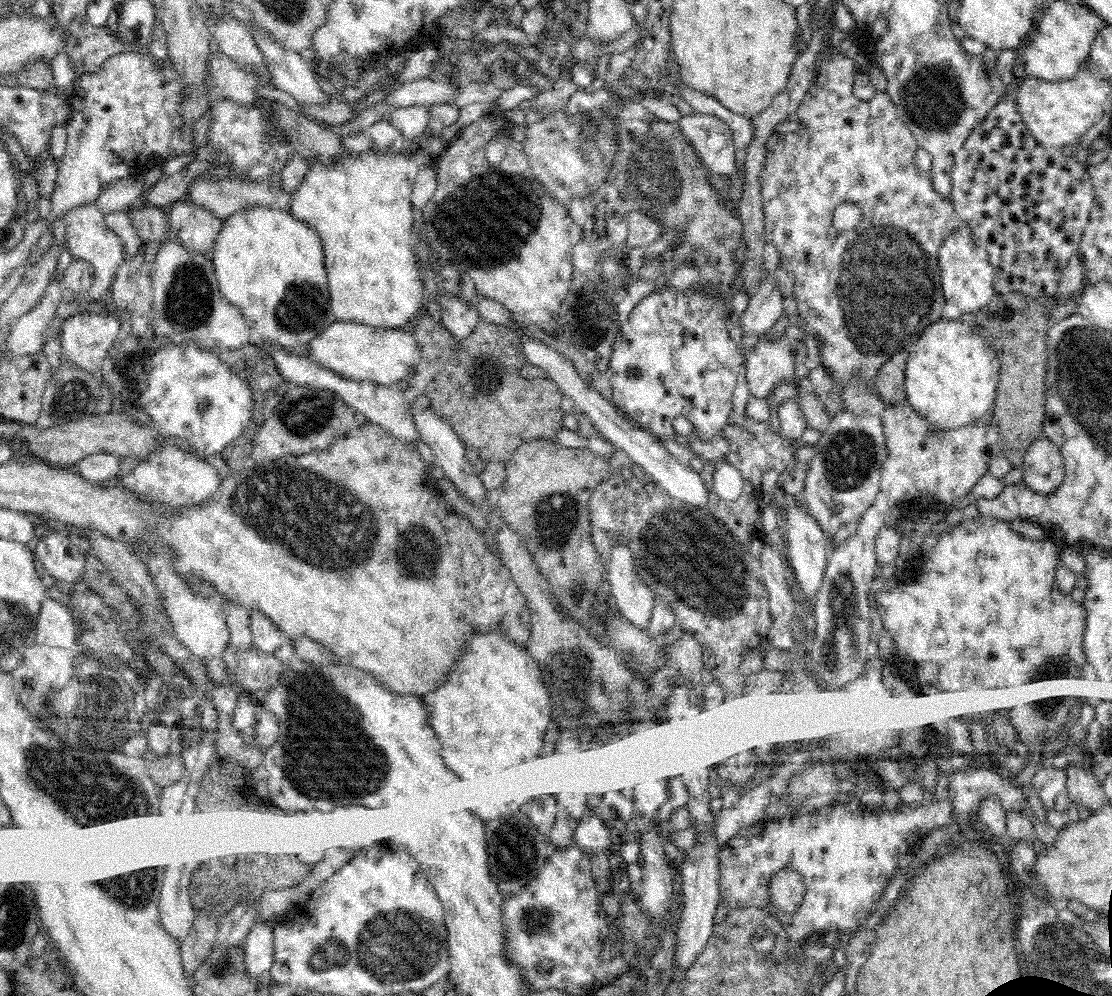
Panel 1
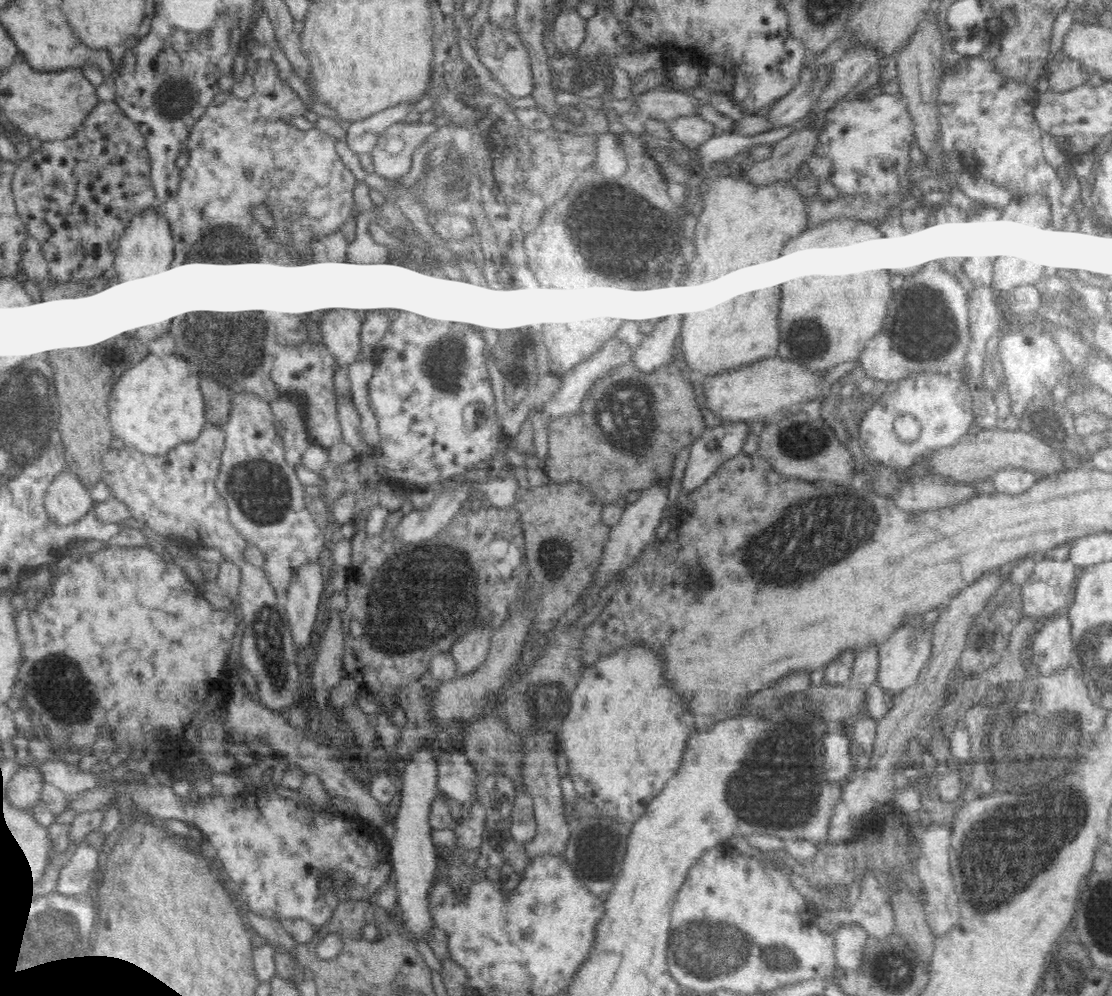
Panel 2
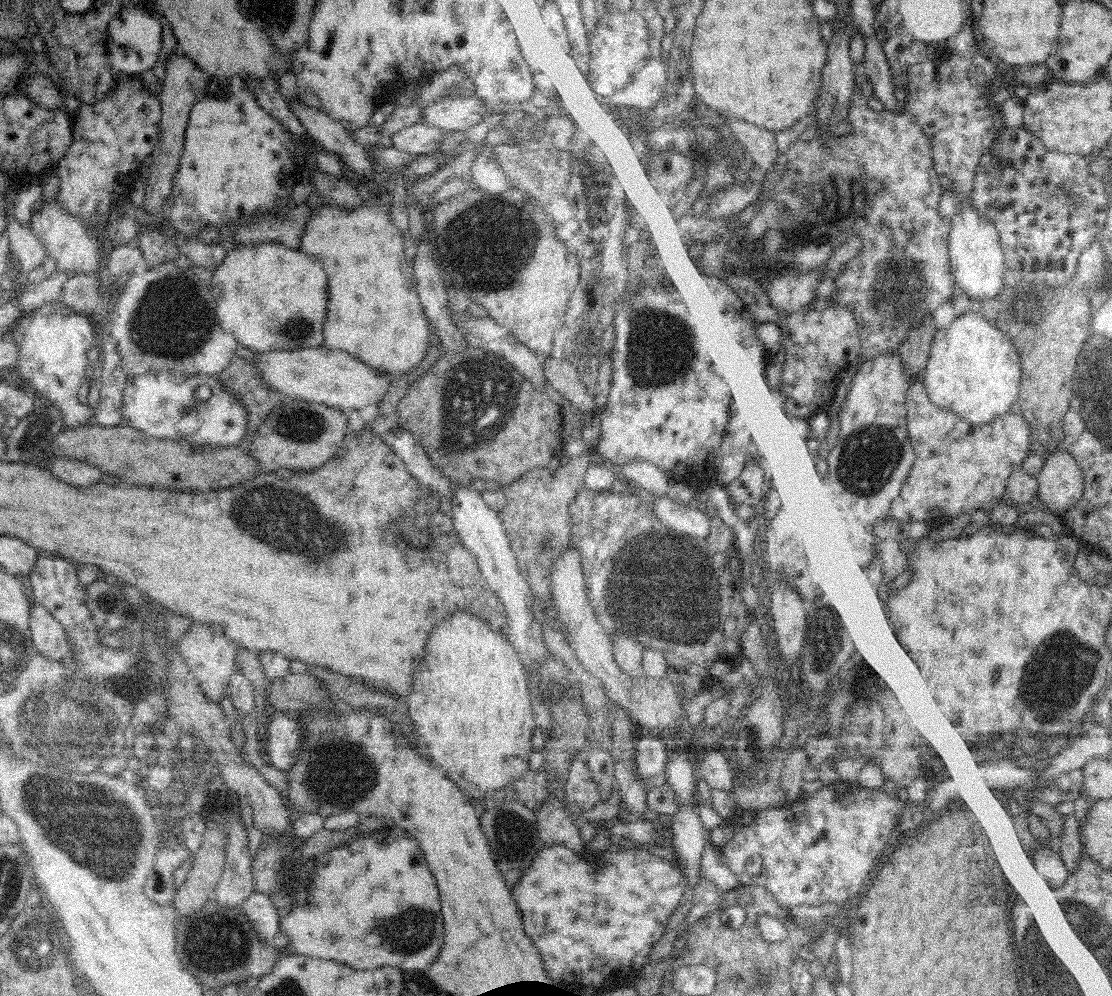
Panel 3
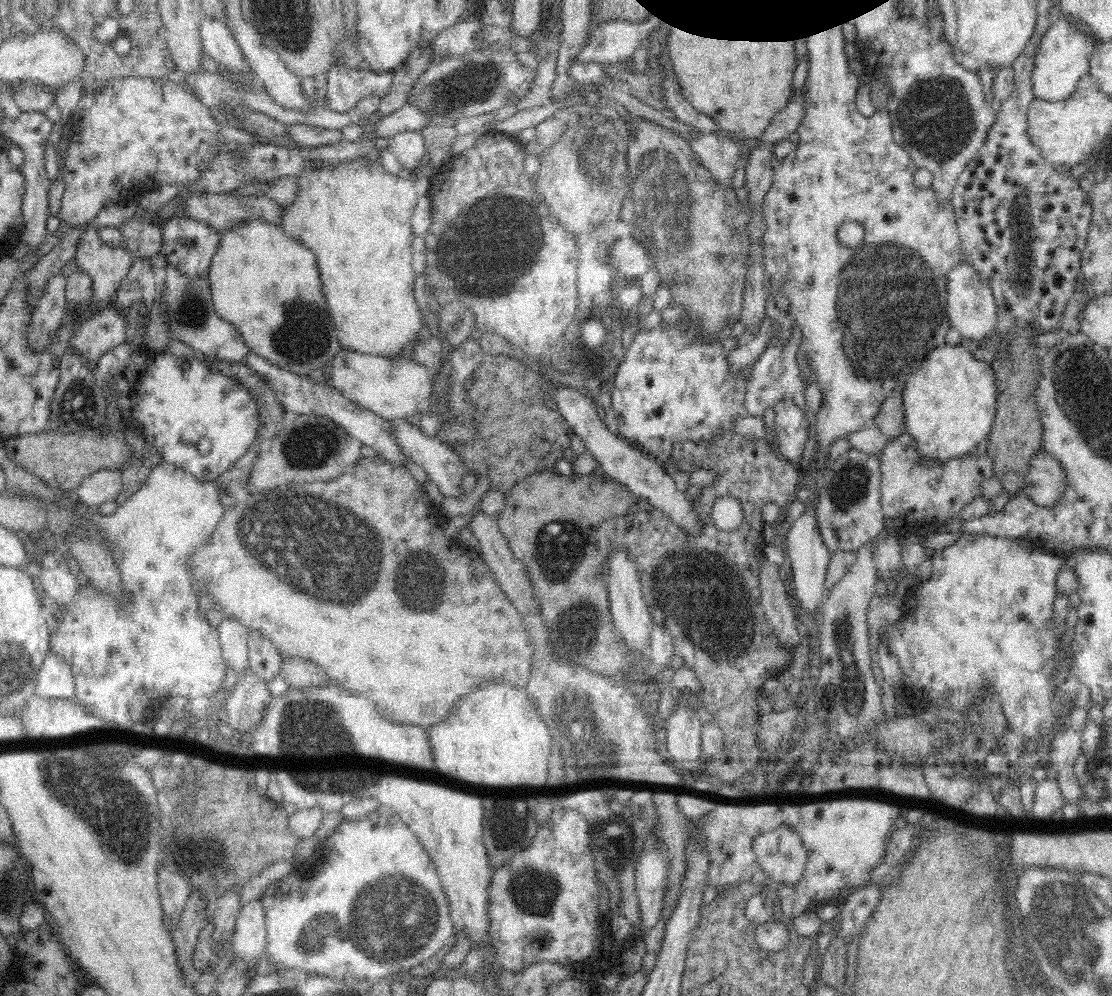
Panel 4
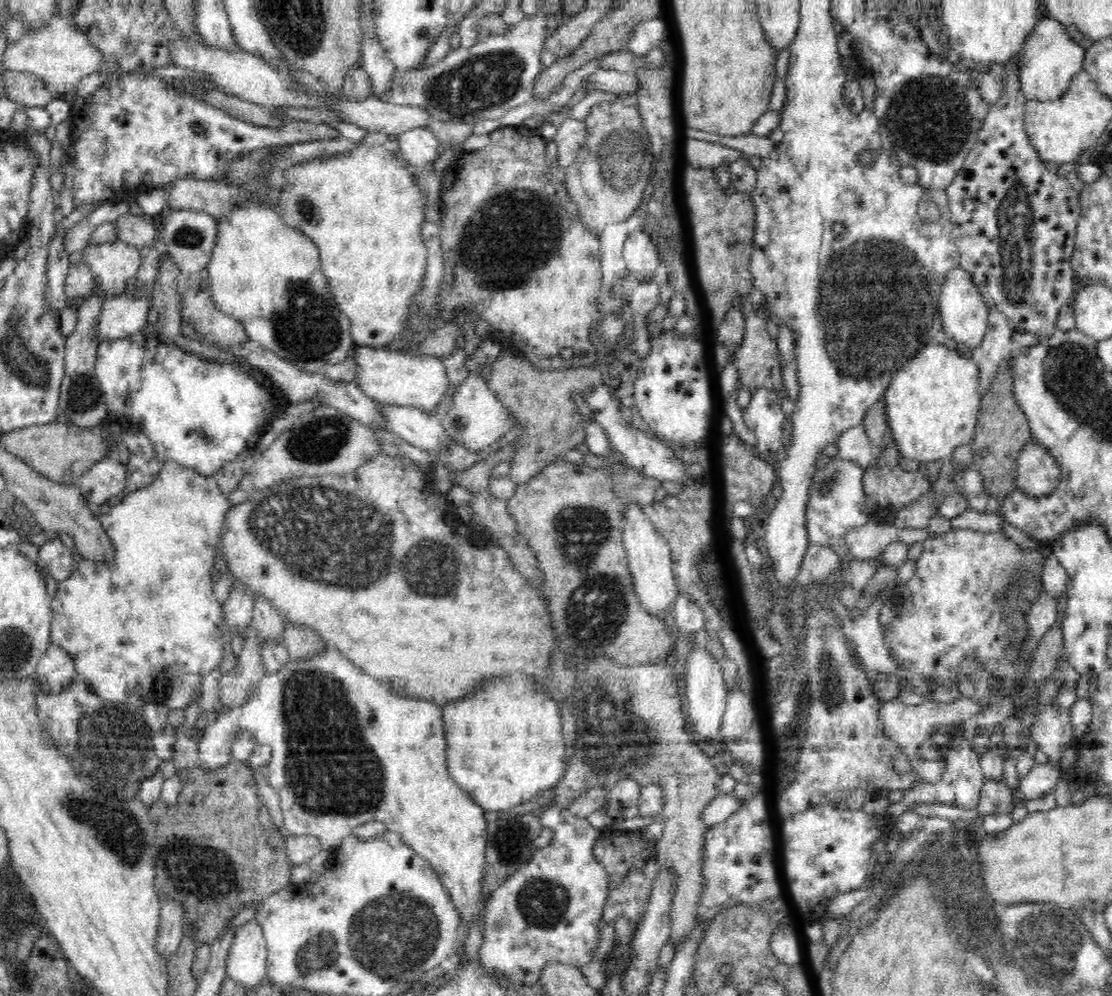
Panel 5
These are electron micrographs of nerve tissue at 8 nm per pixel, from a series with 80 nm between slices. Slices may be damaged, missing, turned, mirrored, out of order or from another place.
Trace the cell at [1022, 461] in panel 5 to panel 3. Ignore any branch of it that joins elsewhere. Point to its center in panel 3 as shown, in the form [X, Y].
[1061, 482]

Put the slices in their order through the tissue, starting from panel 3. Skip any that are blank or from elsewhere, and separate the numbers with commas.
3, 2, 1, 4, 5

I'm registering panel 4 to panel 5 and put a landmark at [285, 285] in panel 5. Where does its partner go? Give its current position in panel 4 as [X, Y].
[278, 291]

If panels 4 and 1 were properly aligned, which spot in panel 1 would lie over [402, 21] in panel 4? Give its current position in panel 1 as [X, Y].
[399, 0]

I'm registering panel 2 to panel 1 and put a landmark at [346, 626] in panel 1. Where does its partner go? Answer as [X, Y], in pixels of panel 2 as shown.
[765, 650]

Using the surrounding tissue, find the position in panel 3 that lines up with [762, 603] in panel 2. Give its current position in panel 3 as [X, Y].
[345, 591]

